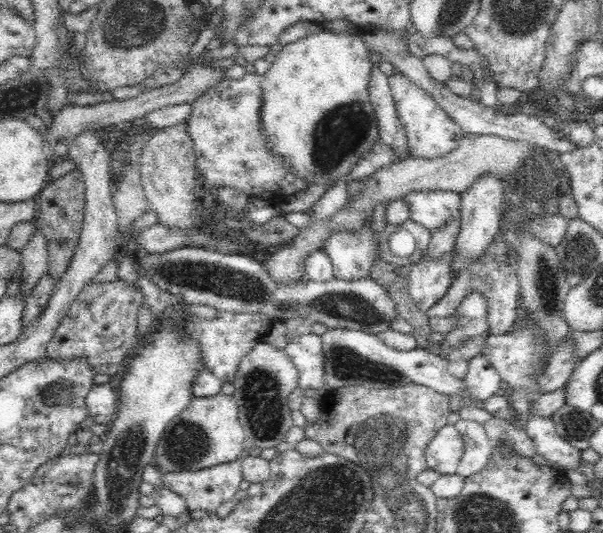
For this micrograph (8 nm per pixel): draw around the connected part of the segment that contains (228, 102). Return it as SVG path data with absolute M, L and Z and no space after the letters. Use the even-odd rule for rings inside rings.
M245 73L239 79L224 78L191 102L191 116L186 132L192 138L198 173L216 190L219 186L235 187L248 196L280 206L289 196L307 189L309 183L295 177L288 166L264 146L260 128L261 83L263 76Z

